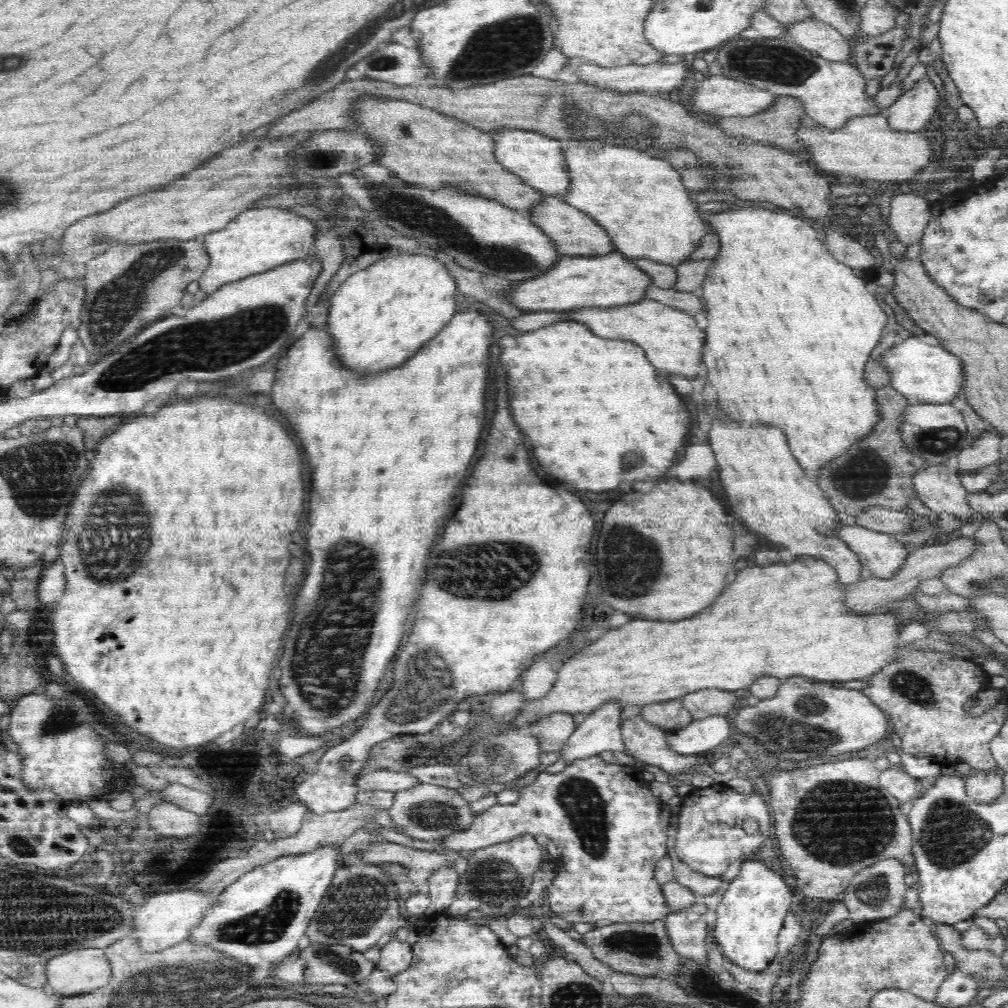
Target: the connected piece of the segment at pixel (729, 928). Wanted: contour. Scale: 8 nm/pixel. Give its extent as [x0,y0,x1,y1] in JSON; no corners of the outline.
[713,860,792,971]

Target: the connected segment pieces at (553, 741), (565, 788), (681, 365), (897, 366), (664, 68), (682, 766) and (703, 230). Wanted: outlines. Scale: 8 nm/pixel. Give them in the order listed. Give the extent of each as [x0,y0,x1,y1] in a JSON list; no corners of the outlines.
[[525,714,575,753],[439,755,676,923],[562,300,706,378],[879,337,965,405],[564,59,688,95],[621,715,705,776],[563,140,708,266]]

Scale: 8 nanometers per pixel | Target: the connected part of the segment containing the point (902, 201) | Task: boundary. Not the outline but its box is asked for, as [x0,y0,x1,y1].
[884,190,930,244]

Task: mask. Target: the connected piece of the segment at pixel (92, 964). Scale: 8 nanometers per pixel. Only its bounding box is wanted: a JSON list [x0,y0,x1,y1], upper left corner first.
[46,950,110,994]

